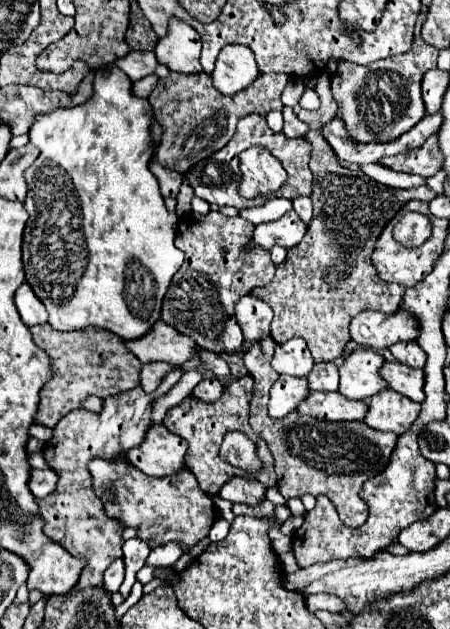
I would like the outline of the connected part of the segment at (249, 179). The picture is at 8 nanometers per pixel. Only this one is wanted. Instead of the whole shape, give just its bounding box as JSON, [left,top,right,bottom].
[239,146,287,198]

